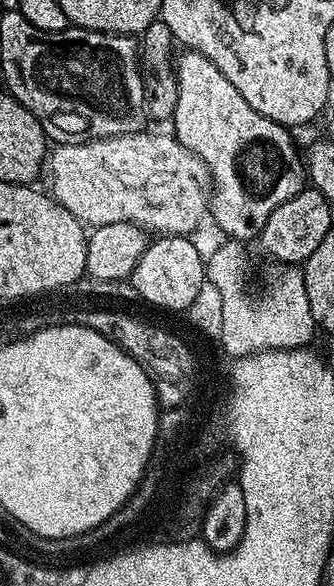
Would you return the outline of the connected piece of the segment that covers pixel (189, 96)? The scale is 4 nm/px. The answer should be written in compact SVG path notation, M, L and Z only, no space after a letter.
M186 50L176 60L174 73L178 79L178 101L172 121L173 135L178 137L185 148L192 150L192 154L199 156L204 166L210 171L212 191L209 193L210 207L208 211L214 216L220 229L226 232L231 241L247 242L253 238L261 237L264 226L268 222L272 210L297 192L302 191L307 183L307 169L304 167L303 157L298 154L294 145L291 129L283 124L272 122L272 118L264 118L244 98L240 98L240 90L204 58L204 54L193 50Z

